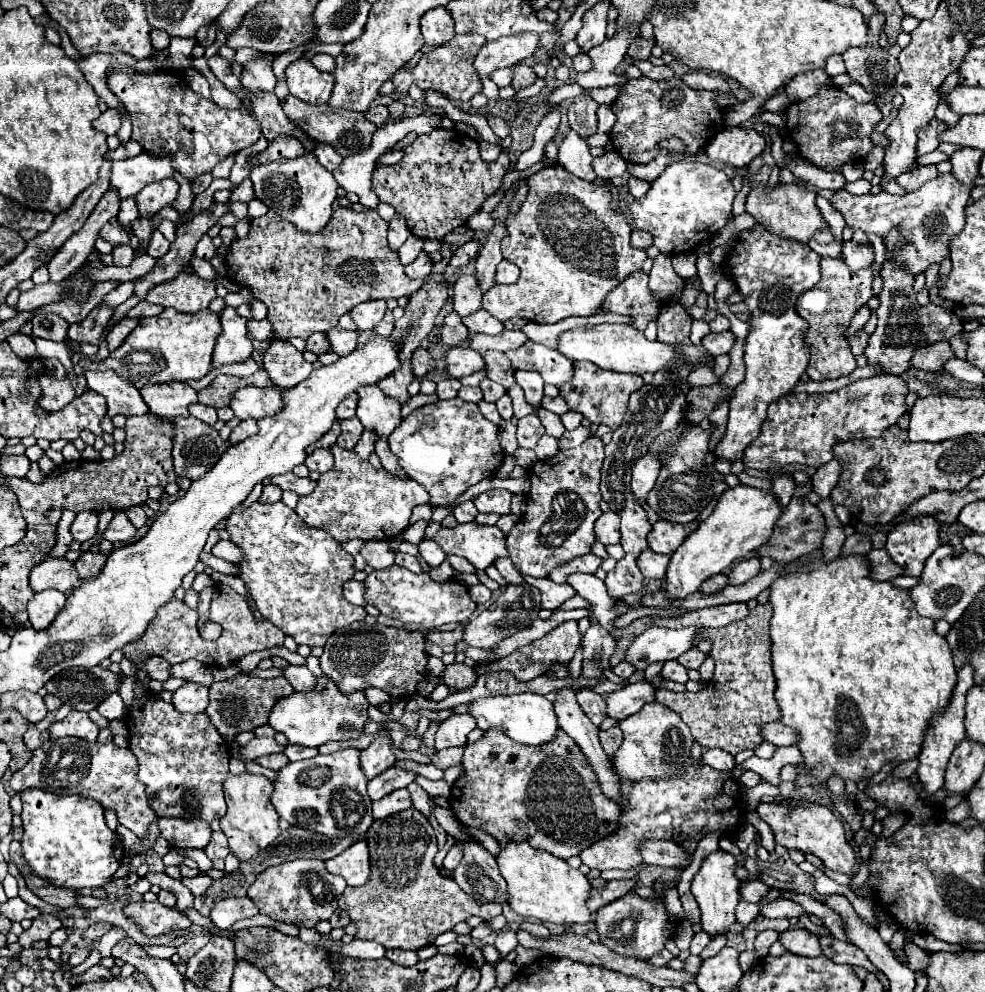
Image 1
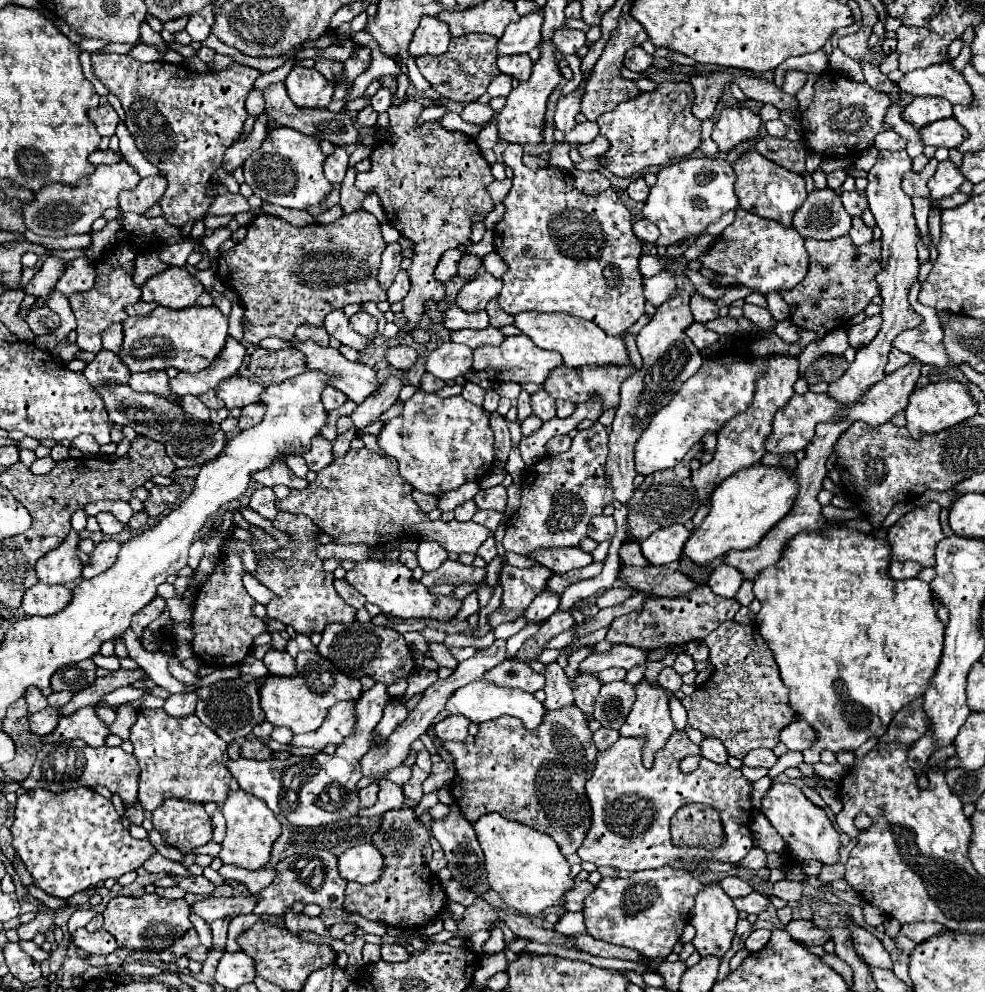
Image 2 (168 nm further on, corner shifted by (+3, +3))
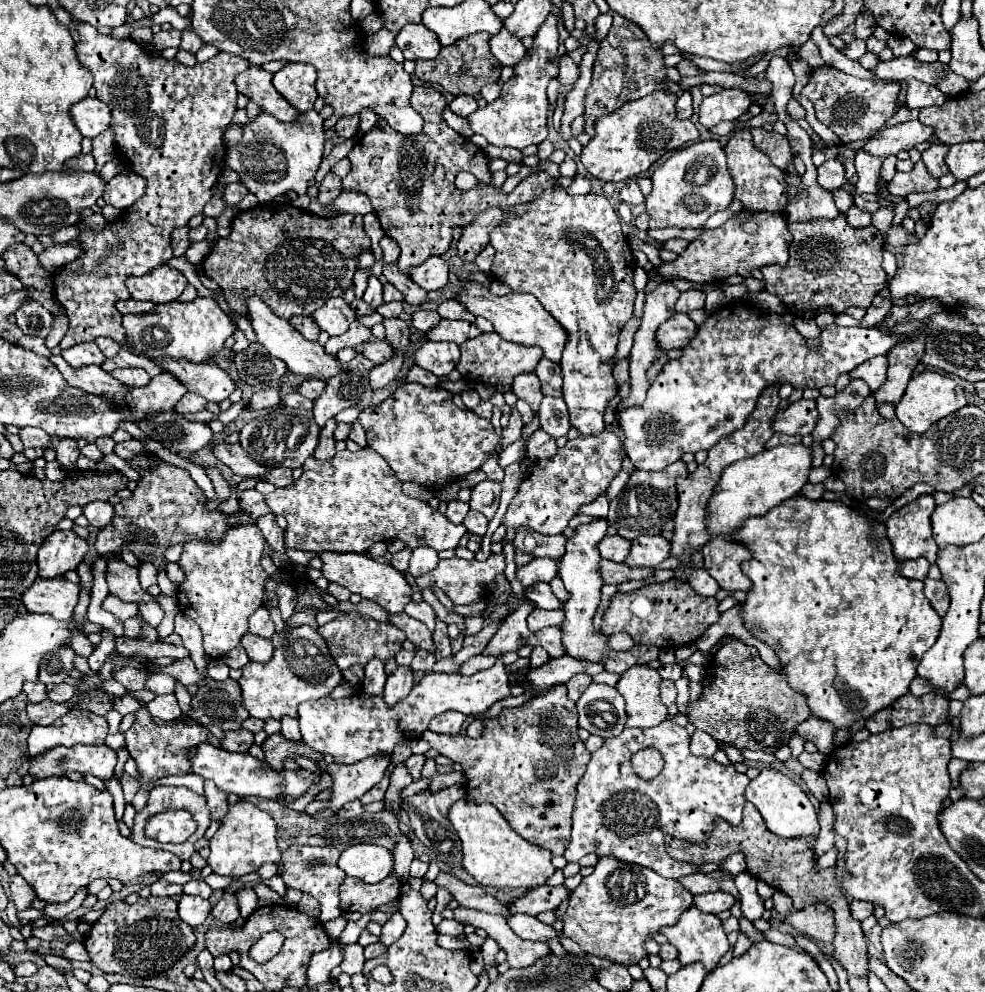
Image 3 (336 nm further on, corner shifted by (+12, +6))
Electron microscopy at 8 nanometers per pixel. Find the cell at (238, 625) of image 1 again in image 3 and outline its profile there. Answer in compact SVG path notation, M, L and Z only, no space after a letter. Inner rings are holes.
M233 526L223 534L223 540L219 544L211 544L211 540L203 542L187 542L183 546L183 554L179 564L187 564L187 582L181 584L181 592L187 594L189 606L187 616L193 618L201 632L203 632L203 648L209 658L223 658L229 650L233 650L239 640L249 632L247 620L249 616L263 604L265 594L265 580L269 578L265 570L259 564L259 558L263 556L265 538L257 526Z

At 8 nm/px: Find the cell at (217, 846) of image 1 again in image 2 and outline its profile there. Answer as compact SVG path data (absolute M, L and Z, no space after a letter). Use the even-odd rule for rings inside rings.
M218 807L216 813L212 815L212 827L214 827L214 837L212 837L212 841L222 843L224 835L226 835L226 821L224 821L224 815L222 815L220 807Z

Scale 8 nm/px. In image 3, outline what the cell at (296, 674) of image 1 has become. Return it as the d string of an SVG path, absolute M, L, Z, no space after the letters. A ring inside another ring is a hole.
M245 634L241 644L243 644L243 648L247 650L247 656L253 662L263 662L265 664L273 656L273 644L267 638L261 638L261 636L255 636L255 634Z

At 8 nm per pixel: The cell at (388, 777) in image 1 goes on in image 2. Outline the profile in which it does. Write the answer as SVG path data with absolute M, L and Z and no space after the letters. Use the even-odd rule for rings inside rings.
M370 783L368 787L364 787L360 793L358 793L358 799L360 799L360 809L368 809L376 803L376 795L378 795L378 783Z

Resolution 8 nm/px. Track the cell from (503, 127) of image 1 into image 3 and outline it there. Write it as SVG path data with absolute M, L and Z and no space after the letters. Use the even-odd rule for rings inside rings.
M457 96L457 98L453 98L449 108L457 116L469 116L469 114L473 114L477 110L477 100L473 96Z

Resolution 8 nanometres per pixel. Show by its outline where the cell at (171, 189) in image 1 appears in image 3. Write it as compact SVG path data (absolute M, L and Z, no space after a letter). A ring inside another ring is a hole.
M125 170L107 182L103 200L123 210L127 206L133 206L143 196L145 190L147 190L147 180L143 180L143 176L135 176L135 172L131 170Z

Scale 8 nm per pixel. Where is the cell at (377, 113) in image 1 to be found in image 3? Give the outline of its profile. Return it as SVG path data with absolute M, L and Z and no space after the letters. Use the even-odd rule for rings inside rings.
M343 116L335 124L335 130L343 138L353 138L357 134L357 130L359 130L359 116Z

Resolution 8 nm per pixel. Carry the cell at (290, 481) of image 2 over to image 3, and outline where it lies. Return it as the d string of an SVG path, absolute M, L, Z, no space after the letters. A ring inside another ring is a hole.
M217 444L213 446L213 454L233 470L233 474L241 476L241 478L263 478L267 476L269 468L255 462L243 448L241 444Z

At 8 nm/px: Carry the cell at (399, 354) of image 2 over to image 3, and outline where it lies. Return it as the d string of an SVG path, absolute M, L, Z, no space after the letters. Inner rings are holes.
M373 340L363 346L363 356L369 358L373 364L387 362L391 358L391 354L393 354L393 350L387 340Z

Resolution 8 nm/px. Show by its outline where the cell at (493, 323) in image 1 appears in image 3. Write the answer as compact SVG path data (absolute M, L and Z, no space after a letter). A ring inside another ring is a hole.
M419 310L413 314L411 322L419 332L429 332L431 328L435 328L435 324L439 324L441 316L439 312L427 312L427 310Z

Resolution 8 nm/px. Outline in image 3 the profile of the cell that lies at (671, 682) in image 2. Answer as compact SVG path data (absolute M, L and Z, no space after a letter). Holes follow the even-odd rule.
M661 680L661 700L665 702L665 706L671 706L675 702L677 690L675 684L671 680Z

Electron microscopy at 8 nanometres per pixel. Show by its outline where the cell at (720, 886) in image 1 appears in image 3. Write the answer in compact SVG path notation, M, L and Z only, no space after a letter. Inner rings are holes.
M691 906L687 912L683 912L675 926L665 926L659 932L663 936L667 936L669 942L679 950L679 962L681 964L701 962L701 964L705 964L707 972L711 972L717 966L719 958L729 950L729 942L727 942L727 936L723 932L723 928L721 928L719 916L699 912L695 906Z

